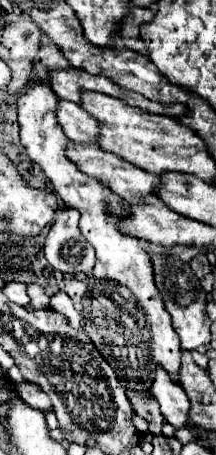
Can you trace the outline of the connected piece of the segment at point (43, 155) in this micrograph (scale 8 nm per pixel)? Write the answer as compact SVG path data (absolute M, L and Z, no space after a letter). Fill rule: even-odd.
M34 83L18 101L18 123L20 139L28 151L28 157L36 165L40 165L58 197L62 197L64 205L80 213L80 231L96 251L94 273L88 281L88 291L82 297L84 333L96 345L98 353L114 367L120 381L136 383L140 391L150 393L150 387L154 383L154 371L160 365L168 371L170 379L178 383L180 341L176 339L176 331L172 331L170 315L164 309L160 291L154 285L150 257L140 247L140 239L122 235L118 231L118 221L122 219L120 197L114 191L108 191L108 187L104 187L102 183L96 183L96 179L88 179L88 175L80 173L78 167L64 155L64 145L68 147L68 137L62 135L60 125L56 123L56 103L58 99L46 83ZM94 275L100 281L108 279L114 283L100 283L94 279ZM128 289L136 299L128 295ZM136 301L144 311L136 307Z

